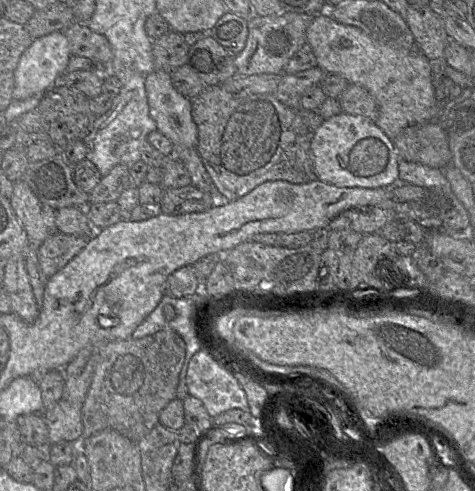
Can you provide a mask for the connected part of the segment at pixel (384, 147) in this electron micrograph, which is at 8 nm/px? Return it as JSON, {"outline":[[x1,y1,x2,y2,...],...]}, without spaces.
{"outline":[[340,113,324,119,311,137,316,178,337,187,390,188,399,182,400,155,375,121,359,115]]}

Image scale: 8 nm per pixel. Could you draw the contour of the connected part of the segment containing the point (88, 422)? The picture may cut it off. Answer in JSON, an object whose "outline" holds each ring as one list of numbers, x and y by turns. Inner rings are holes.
{"outline":[[161,330,140,339,129,338,89,345,96,349,92,380,81,408,81,440,102,430,112,429,135,443,140,442,159,423,161,411,176,398,179,375,186,356,183,339,172,330]]}

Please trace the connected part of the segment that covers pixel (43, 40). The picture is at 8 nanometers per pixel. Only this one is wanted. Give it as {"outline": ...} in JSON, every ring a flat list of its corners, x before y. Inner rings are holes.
{"outline":[[55,31,33,39,31,45,21,55,16,67,12,98,24,100,35,95,42,95,56,83,61,82,71,55,69,41,63,31]]}

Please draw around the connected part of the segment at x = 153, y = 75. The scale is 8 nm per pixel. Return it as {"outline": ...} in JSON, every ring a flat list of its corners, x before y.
{"outline":[[155,68,145,80,145,90,150,115,157,124,157,130,164,134,176,149,196,148,198,129,191,113,191,99,175,88,170,73]]}

